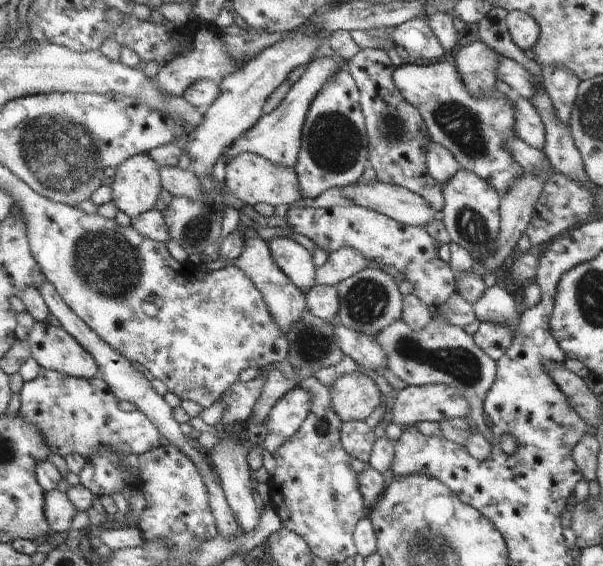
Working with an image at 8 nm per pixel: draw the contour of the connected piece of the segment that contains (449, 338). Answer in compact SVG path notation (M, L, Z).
M402 318L378 332L374 340L388 354L388 368L408 386L452 386L460 390L472 406L472 420L492 442L490 428L486 426L484 402L498 378L498 360L494 360L484 348L478 346L474 336L468 336L460 326L442 324L436 318L426 330L414 330Z

